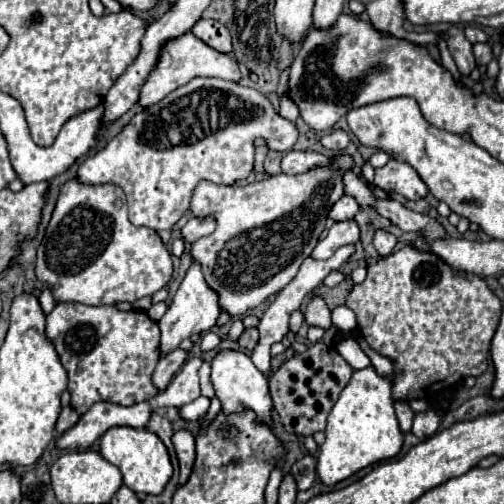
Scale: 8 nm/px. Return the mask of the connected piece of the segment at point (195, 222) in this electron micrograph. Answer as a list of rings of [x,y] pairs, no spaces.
[[[211,215],[205,217],[205,219],[191,217],[191,219],[187,221],[187,225],[181,229],[181,233],[183,233],[183,239],[185,239],[185,241],[195,243],[197,239],[201,239],[201,237],[205,237],[205,235],[211,235],[211,233],[213,233],[213,227],[215,227],[215,223],[213,223],[213,217],[211,217]]]

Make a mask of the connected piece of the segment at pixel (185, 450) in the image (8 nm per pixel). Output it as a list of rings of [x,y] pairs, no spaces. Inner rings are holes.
[[[179,429],[173,433],[171,441],[173,441],[175,453],[179,459],[179,471],[181,471],[179,483],[183,485],[189,479],[189,473],[191,473],[191,467],[195,461],[195,437],[187,429]]]

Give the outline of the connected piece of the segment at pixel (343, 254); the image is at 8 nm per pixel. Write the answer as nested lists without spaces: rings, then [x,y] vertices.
[[[345,245],[345,247],[339,247],[339,249],[333,253],[333,257],[327,259],[327,261],[317,261],[317,259],[313,259],[313,257],[307,257],[307,259],[303,261],[303,265],[301,265],[297,277],[295,277],[295,279],[277,295],[277,299],[269,305],[269,309],[265,311],[265,315],[263,315],[259,327],[257,327],[261,339],[259,339],[259,345],[255,347],[253,357],[251,357],[253,363],[255,363],[255,367],[257,367],[261,373],[267,373],[267,371],[269,371],[269,359],[271,359],[269,347],[271,347],[275,341],[281,341],[281,339],[285,337],[285,333],[287,333],[287,329],[289,329],[289,315],[291,315],[295,309],[299,309],[299,305],[303,303],[303,299],[305,299],[309,293],[313,293],[313,289],[315,289],[319,283],[323,283],[323,279],[325,279],[331,271],[339,269],[353,253],[355,253],[355,245]]]

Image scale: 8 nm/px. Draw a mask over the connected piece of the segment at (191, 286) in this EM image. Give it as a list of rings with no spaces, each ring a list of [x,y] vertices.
[[[193,261],[185,279],[181,281],[179,289],[177,289],[177,295],[173,299],[173,303],[169,305],[167,313],[159,319],[159,327],[161,327],[161,355],[167,355],[169,351],[177,349],[179,343],[185,339],[185,337],[191,337],[193,333],[205,333],[209,331],[219,315],[223,313],[221,305],[219,305],[219,299],[217,299],[217,291],[213,291],[207,283],[205,283],[205,277],[203,277],[203,271],[201,271],[201,263]]]

